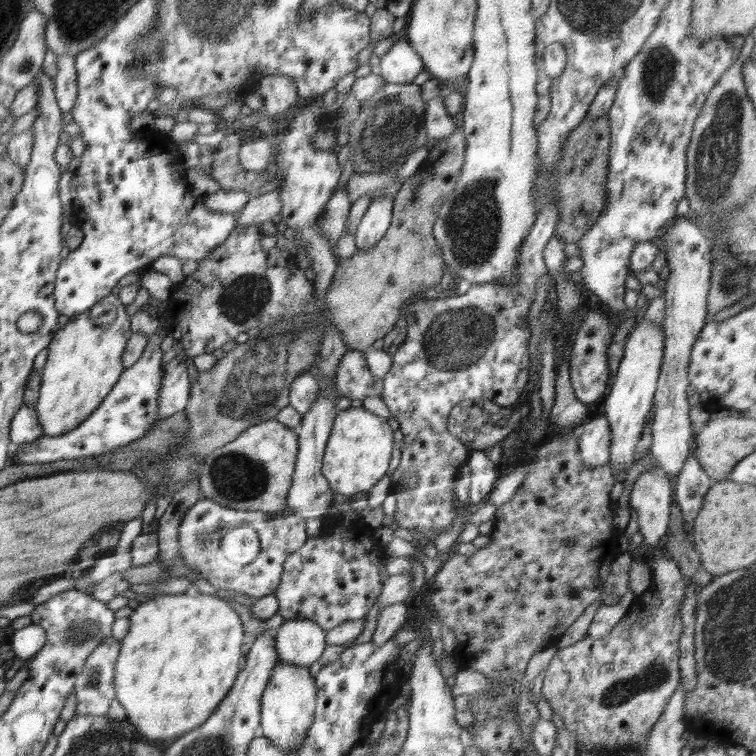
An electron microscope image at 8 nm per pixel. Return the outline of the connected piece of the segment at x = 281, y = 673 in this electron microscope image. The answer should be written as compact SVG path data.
M278 660L261 698L260 726L264 737L284 752L300 750L307 738L310 724L314 722L317 694L315 678L310 674L310 668L292 666Z

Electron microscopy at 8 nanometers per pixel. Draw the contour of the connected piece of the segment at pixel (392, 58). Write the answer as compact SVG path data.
M398 41L380 58L377 71L388 83L402 84L412 82L424 70L424 64L416 50L407 41Z

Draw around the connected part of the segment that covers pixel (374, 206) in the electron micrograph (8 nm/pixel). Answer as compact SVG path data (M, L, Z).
M388 195L376 197L363 214L355 232L358 250L374 247L388 230L393 217L394 198Z

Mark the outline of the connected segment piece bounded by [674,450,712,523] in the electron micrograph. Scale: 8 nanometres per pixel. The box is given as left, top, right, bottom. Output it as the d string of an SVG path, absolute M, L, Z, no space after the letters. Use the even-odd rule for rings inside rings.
M693 450L687 457L682 471L676 476L674 485L674 502L680 505L684 523L695 521L702 500L712 486L709 476L701 468L700 462L692 452Z

